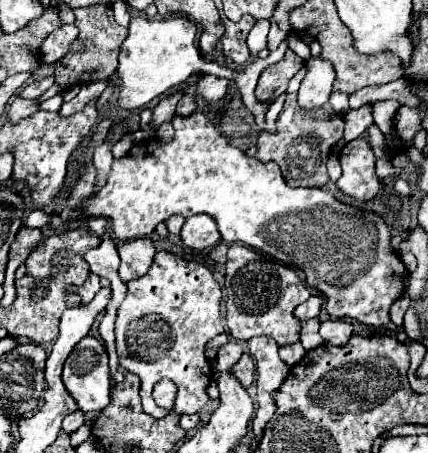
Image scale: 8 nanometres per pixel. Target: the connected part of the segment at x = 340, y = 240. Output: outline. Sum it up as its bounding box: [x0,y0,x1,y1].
[60,112,407,326]

